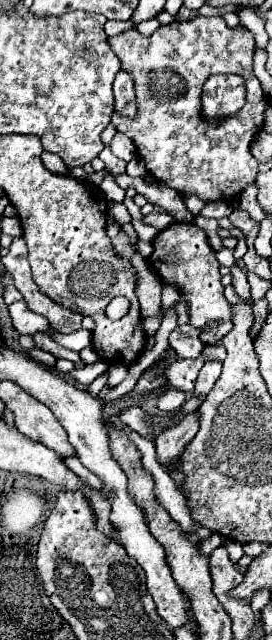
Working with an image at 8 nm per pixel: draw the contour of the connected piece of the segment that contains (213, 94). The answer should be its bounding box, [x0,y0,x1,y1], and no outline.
[203,75,245,121]

